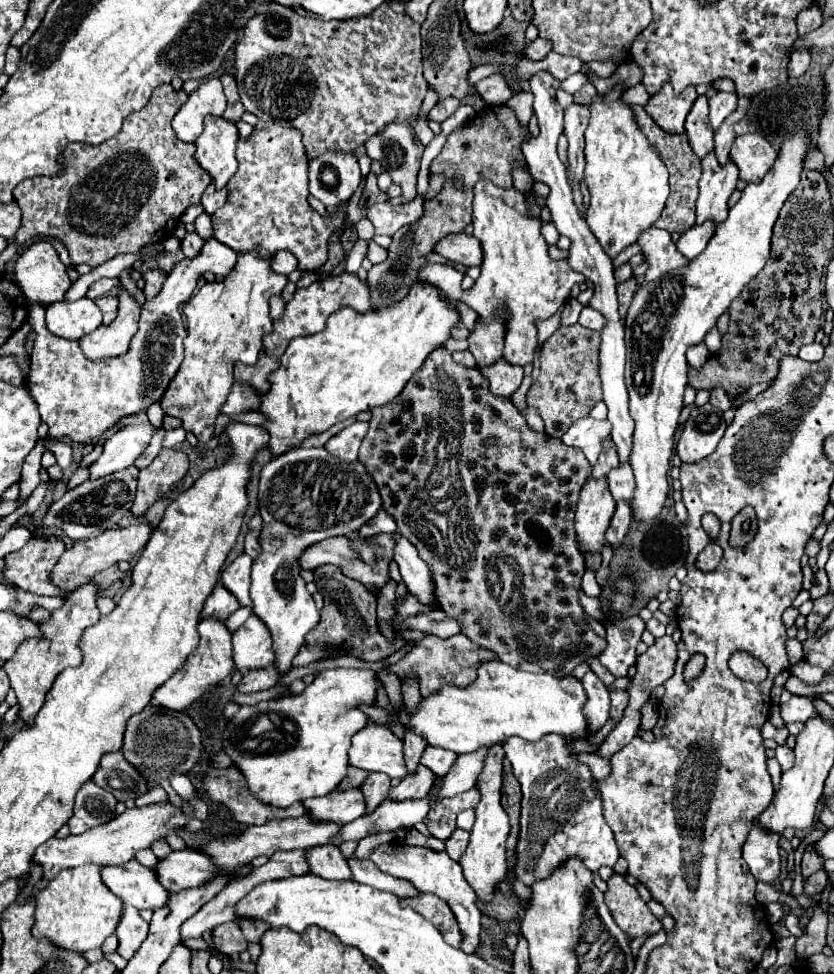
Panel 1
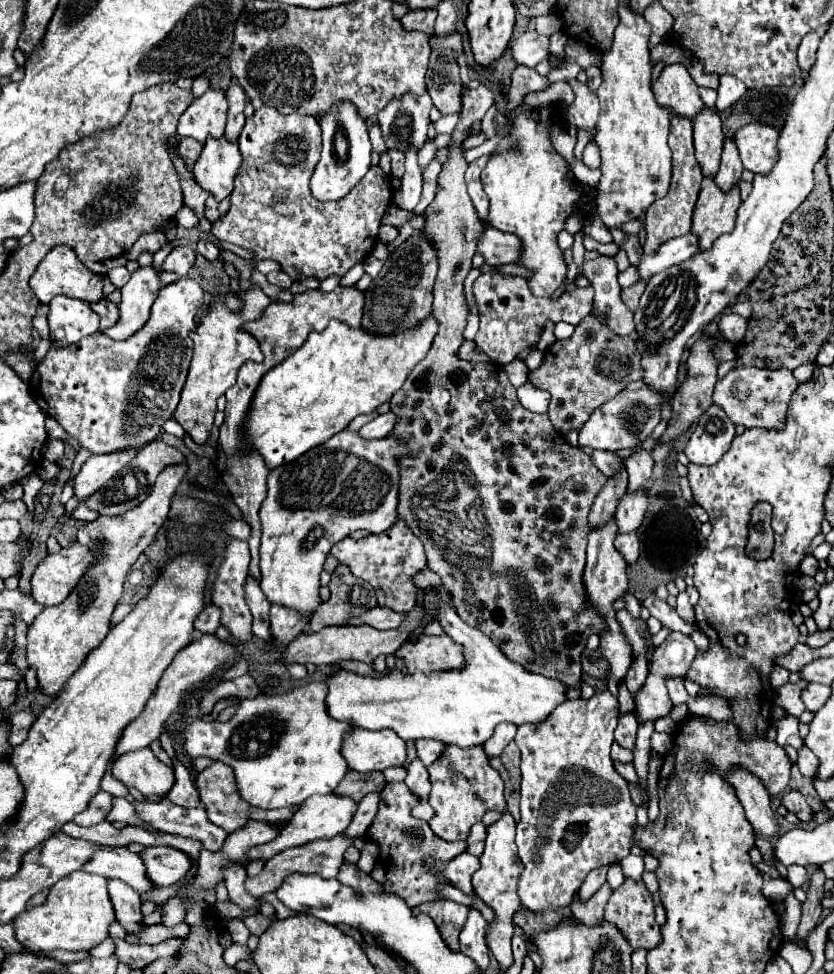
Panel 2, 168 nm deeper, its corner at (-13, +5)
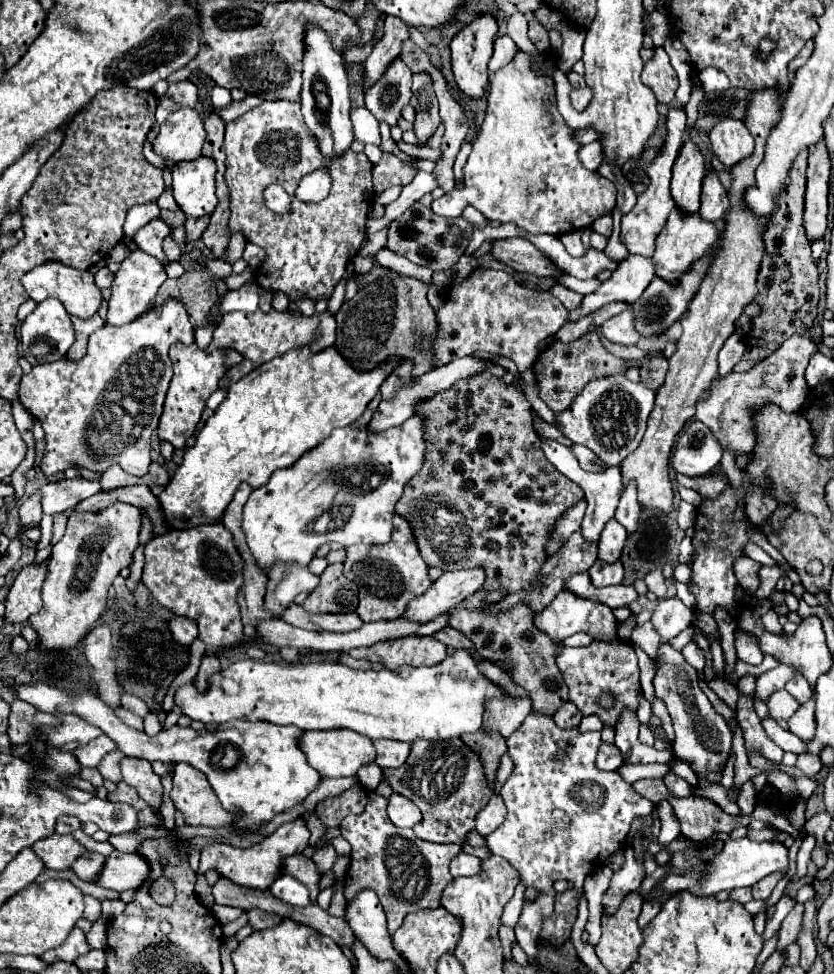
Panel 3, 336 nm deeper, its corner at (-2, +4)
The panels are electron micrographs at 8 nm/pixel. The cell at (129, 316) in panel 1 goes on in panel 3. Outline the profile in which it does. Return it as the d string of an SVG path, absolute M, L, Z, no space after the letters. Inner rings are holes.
M137 249L137 251L131 251L125 261L121 263L119 271L115 273L115 281L111 285L111 299L109 299L109 313L107 313L107 323L111 325L125 325L125 323L131 323L135 321L139 315L143 315L145 311L151 309L153 305L153 299L159 291L159 287L163 285L163 281L167 279L165 275L165 267L149 253Z

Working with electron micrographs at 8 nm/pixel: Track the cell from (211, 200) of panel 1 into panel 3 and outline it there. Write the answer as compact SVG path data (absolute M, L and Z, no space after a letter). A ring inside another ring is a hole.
M187 219L187 223L185 223L185 231L187 231L185 245L193 245L195 241L199 241L199 237L205 229L207 229L207 219Z

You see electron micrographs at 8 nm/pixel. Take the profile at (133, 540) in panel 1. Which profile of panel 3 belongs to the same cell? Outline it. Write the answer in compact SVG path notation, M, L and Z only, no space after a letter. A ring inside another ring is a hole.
M47 561L41 565L27 565L15 577L5 601L5 623L25 623L31 615L39 613L45 565Z

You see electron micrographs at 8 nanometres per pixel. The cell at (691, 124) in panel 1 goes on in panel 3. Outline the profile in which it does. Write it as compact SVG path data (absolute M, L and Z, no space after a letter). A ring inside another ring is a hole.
M685 141L679 151L679 159L675 161L671 177L671 197L681 213L691 215L699 211L703 171L705 171L703 155L695 147L695 143Z

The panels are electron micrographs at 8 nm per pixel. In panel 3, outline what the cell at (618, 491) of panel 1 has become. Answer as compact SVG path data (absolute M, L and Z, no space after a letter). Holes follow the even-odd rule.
M613 519L611 523L607 523L607 527L601 533L597 559L601 559L603 563L619 561L625 541L627 541L627 531L623 531L623 525Z

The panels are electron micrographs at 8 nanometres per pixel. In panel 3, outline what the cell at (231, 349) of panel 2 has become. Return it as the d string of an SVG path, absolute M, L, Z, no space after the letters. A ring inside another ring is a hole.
M179 343L179 347L171 347L169 357L173 363L173 377L171 377L171 383L167 389L163 415L161 415L157 431L159 431L161 441L171 443L175 449L183 449L201 419L201 413L205 409L209 395L219 387L219 379L227 373L229 367L239 365L243 361L243 357L231 349L219 349L219 351L213 351L211 355L207 355L195 343L189 347L183 347L181 343Z

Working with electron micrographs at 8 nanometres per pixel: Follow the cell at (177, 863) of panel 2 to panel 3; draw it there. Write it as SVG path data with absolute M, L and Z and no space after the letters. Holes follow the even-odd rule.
M113 851L107 857L101 873L97 875L95 885L113 891L127 891L139 887L139 883L145 881L147 873L149 873L149 865L139 855Z

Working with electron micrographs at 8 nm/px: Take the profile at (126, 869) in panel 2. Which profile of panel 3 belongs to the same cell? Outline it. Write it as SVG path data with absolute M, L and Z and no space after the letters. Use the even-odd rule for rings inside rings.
M59 833L39 839L37 843L31 845L31 849L43 861L45 867L57 869L57 871L69 869L71 859L75 859L75 855L81 855L83 851L87 851L71 835L59 835Z

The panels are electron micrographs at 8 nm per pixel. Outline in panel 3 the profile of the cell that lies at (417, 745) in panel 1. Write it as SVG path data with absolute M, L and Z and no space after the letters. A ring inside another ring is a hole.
M395 793L389 799L387 815L389 815L391 823L397 827L413 827L421 819L419 809L409 799L403 799L401 795L395 795Z

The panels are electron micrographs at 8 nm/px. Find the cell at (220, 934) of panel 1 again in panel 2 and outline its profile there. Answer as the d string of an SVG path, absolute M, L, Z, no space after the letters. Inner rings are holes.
M250 914L244 918L244 924L252 936L260 936L270 926L270 920L266 920L262 914Z

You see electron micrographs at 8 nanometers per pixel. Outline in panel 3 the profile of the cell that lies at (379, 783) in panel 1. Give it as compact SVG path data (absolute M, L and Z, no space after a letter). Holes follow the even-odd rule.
M323 845L321 849L317 849L317 851L315 851L315 855L313 855L311 859L313 859L313 863L315 863L317 871L319 871L321 875L325 875L325 873L333 867L333 863L335 863L335 859L337 859L337 853L335 853L335 849L333 849L333 847Z

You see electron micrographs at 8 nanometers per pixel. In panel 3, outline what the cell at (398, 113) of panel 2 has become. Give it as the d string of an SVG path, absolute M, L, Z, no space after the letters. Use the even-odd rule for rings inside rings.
M397 57L381 79L367 91L365 107L377 117L377 121L385 121L387 125L397 125L401 117L401 109L411 99L411 71L409 67Z

